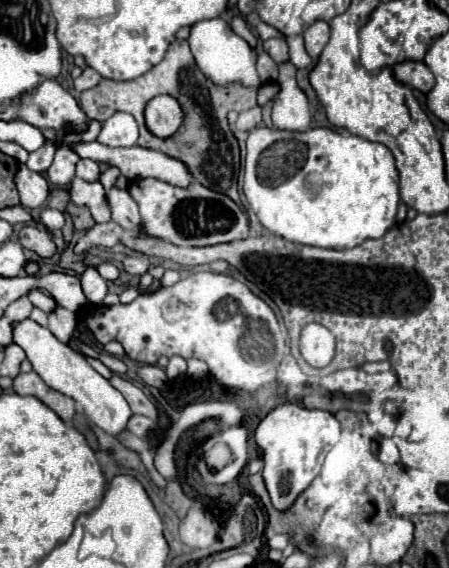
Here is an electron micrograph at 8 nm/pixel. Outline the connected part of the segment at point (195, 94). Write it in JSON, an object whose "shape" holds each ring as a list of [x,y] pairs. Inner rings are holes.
{"shape":[[[172,41],[164,59],[158,65],[154,65],[150,71],[146,71],[142,77],[136,77],[132,81],[102,79],[94,89],[82,91],[80,107],[90,119],[96,119],[100,123],[106,121],[106,117],[110,117],[116,111],[126,111],[126,113],[134,115],[138,121],[138,127],[140,127],[140,139],[138,139],[140,147],[156,149],[156,151],[168,153],[170,157],[184,161],[186,167],[190,169],[194,181],[202,183],[204,187],[208,187],[212,191],[220,189],[220,193],[228,195],[246,213],[244,205],[238,199],[238,189],[236,189],[236,179],[238,179],[238,169],[240,169],[238,143],[226,123],[226,113],[230,109],[234,109],[234,111],[252,109],[256,105],[256,95],[258,95],[258,91],[254,87],[244,87],[240,83],[230,83],[226,87],[210,85],[206,75],[200,73],[198,65],[190,53],[188,43]],[[158,93],[174,95],[186,113],[184,123],[178,129],[178,133],[168,139],[160,139],[144,127],[144,115],[142,115],[144,105],[150,97],[154,97]]]}

